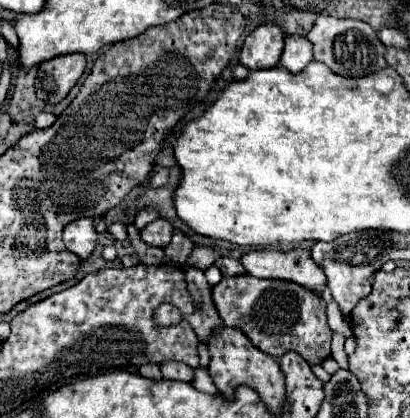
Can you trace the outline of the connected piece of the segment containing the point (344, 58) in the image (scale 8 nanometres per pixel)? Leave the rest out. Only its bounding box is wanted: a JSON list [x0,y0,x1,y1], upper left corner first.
[308,16,386,76]

